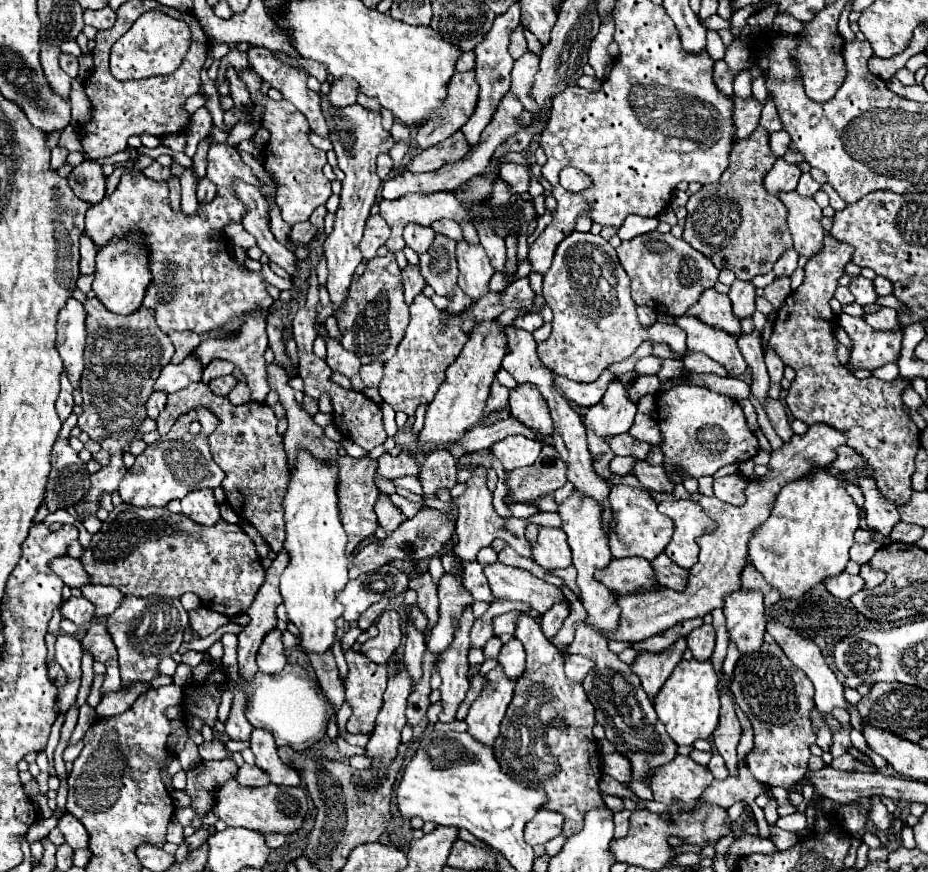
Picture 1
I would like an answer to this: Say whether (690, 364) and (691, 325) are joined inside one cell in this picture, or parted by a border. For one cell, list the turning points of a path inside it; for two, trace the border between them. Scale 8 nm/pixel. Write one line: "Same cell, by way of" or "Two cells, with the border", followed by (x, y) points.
Two cells, with the border (688, 350), (704, 353), (710, 359), (720, 363), (728, 371), (729, 376)

